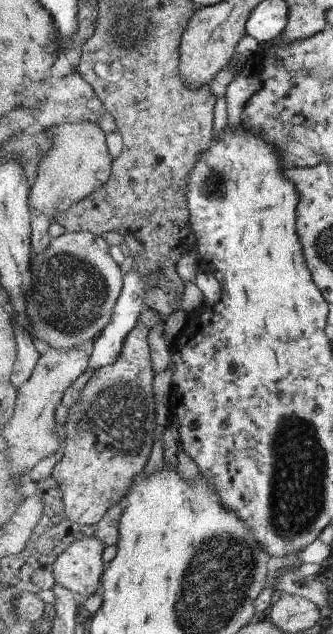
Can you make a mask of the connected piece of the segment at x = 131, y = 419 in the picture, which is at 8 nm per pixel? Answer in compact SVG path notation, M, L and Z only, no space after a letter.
M140 322L130 333L121 359L113 365L95 372L82 398L70 410L66 423L68 437L64 441L63 459L56 464L53 472L65 492L66 515L74 522L94 526L101 523L113 506L126 500L151 461L157 443L156 398L154 398L154 378L157 372L150 350L150 327Z

